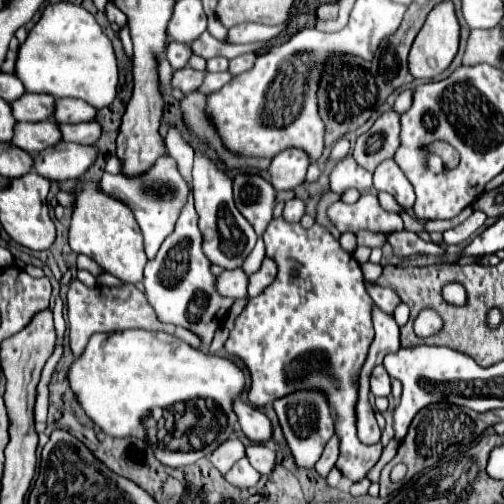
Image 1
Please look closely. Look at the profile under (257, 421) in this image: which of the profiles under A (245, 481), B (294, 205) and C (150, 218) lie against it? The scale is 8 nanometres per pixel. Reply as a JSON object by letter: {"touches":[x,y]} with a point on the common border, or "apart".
{"A":"apart","B":"apart","C":"apart"}

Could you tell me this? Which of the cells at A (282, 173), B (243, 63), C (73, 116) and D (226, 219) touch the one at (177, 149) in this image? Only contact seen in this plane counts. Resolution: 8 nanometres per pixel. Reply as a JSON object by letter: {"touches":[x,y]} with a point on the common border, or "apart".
{"A":"apart","B":"apart","C":"apart","D":{"touches":[191,169]}}

